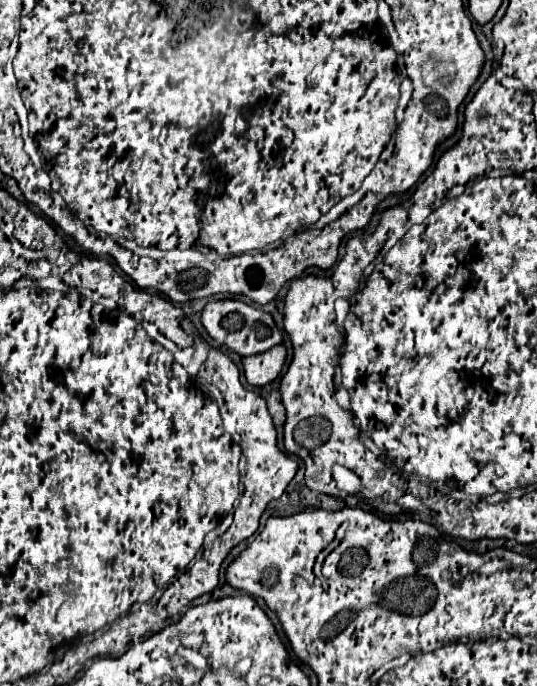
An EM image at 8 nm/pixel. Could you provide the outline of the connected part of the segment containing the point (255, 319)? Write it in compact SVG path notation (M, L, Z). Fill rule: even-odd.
M212 300L206 304L204 312L202 312L202 324L206 328L206 332L222 346L226 346L228 350L240 354L240 356L254 356L254 354L262 354L266 350L270 350L272 346L282 344L282 330L276 326L274 318L252 306L246 304L242 300ZM224 320L226 320L226 328L224 328Z

